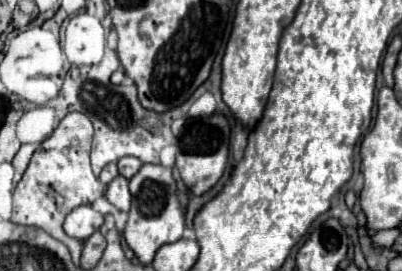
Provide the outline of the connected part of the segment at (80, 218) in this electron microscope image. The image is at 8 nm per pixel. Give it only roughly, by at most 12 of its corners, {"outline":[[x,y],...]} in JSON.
{"outline":[[89,205],[65,219],[69,237],[87,239],[103,225],[103,215]]}

